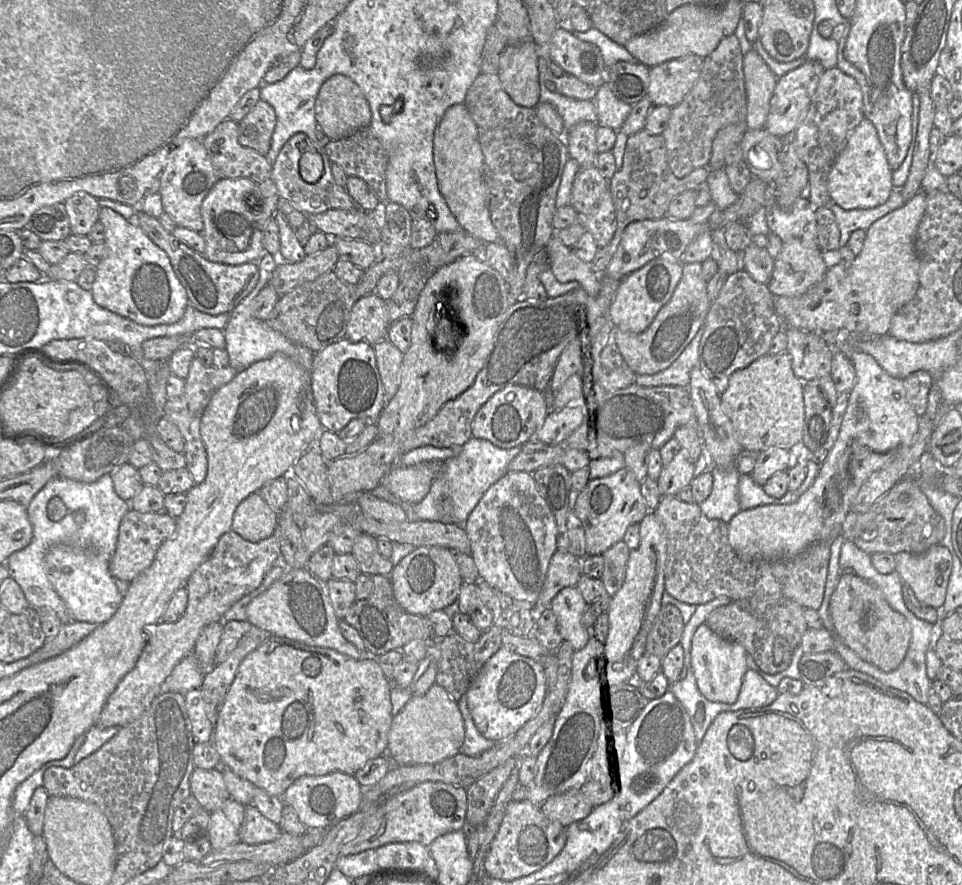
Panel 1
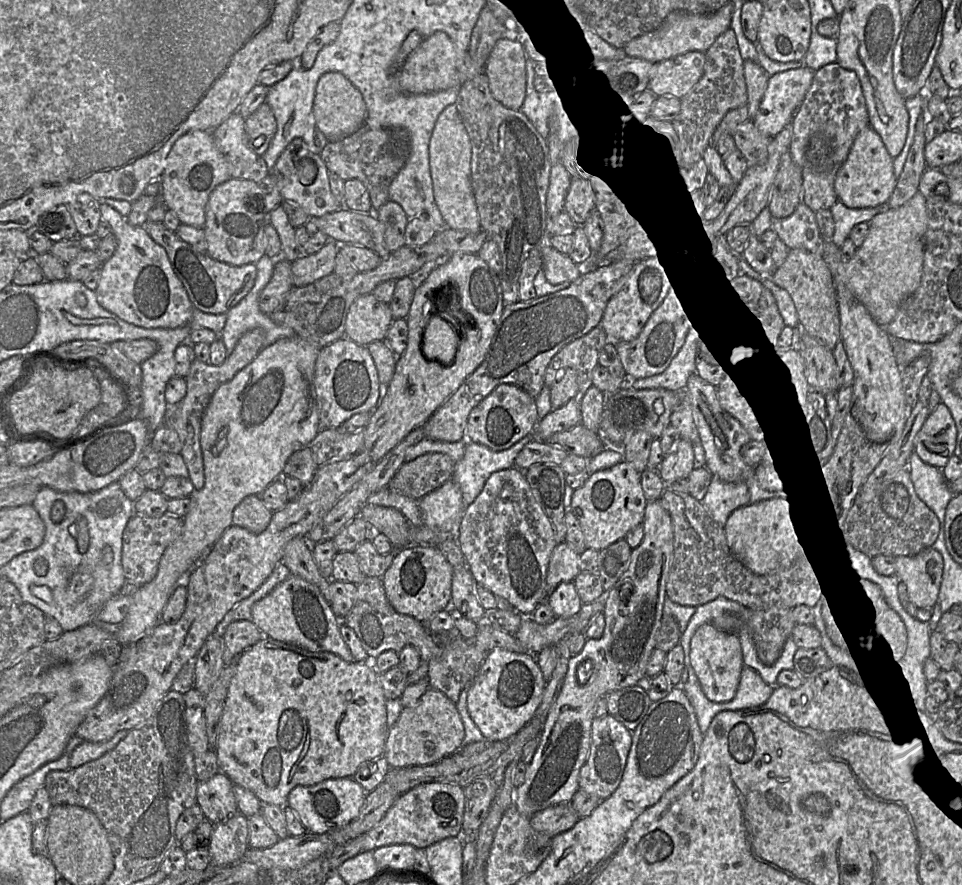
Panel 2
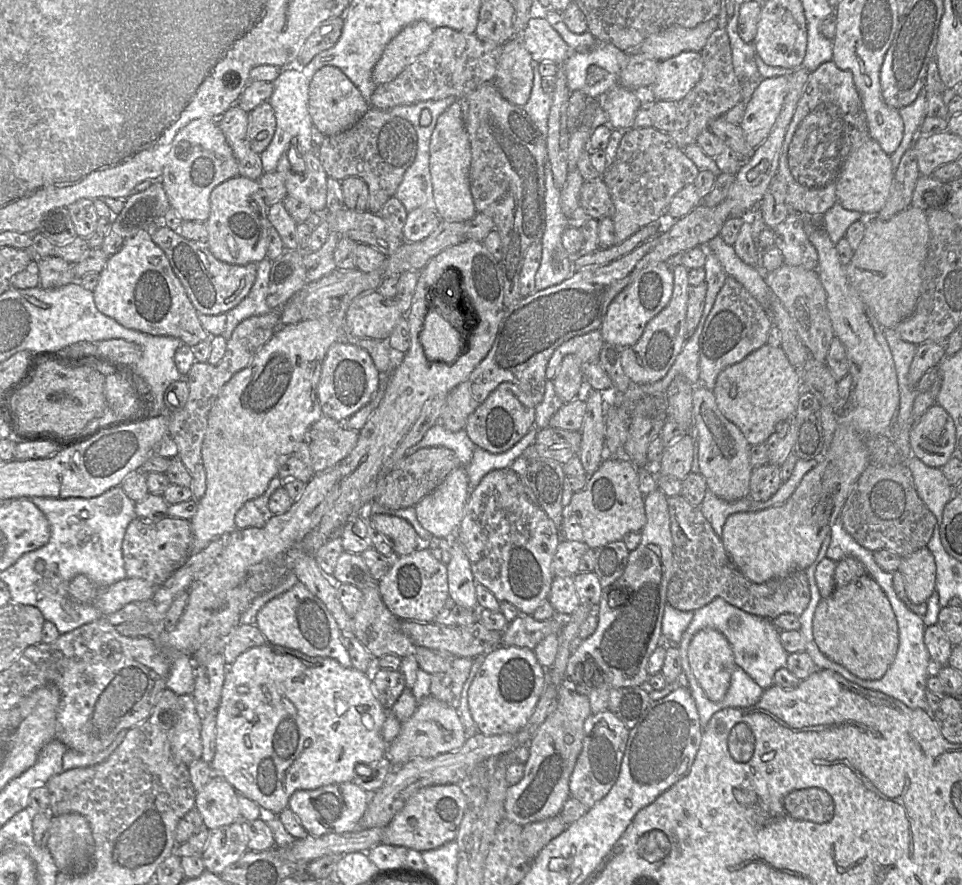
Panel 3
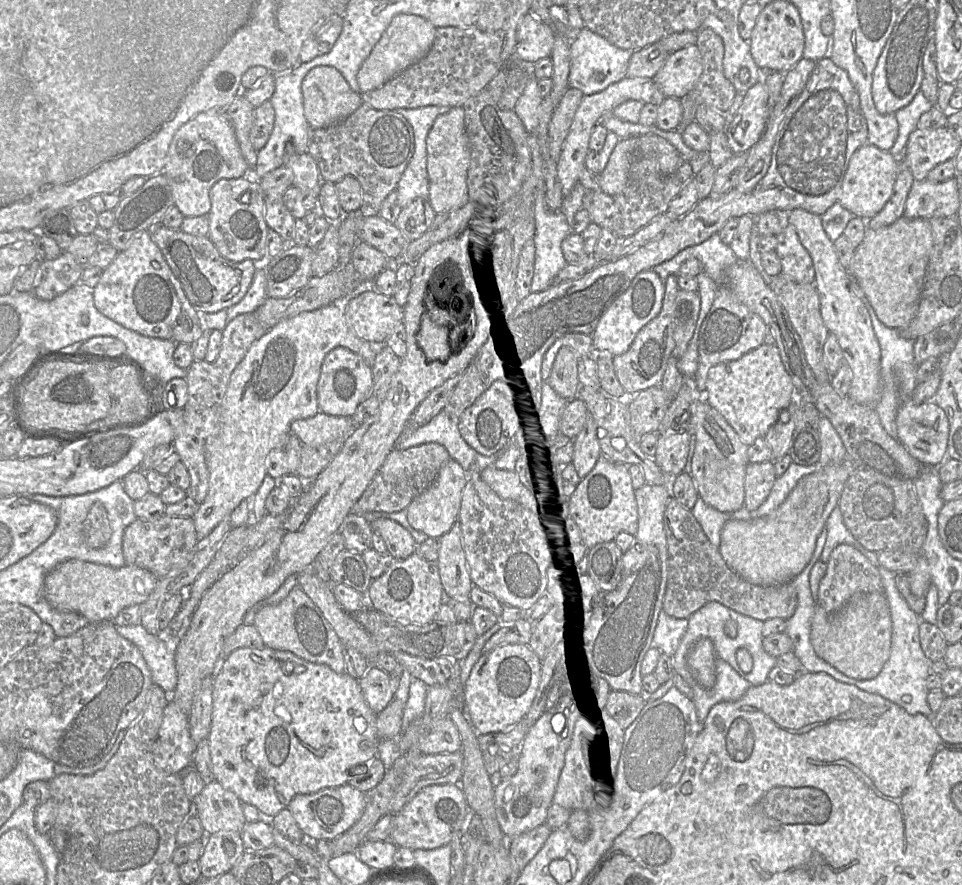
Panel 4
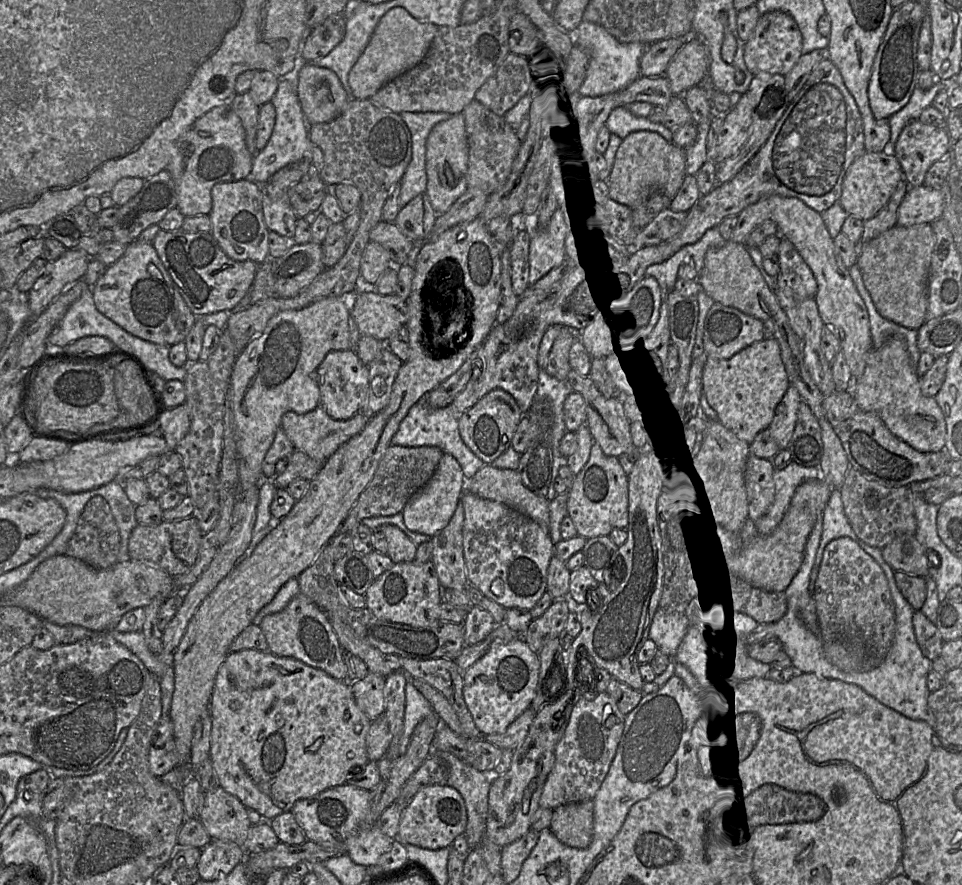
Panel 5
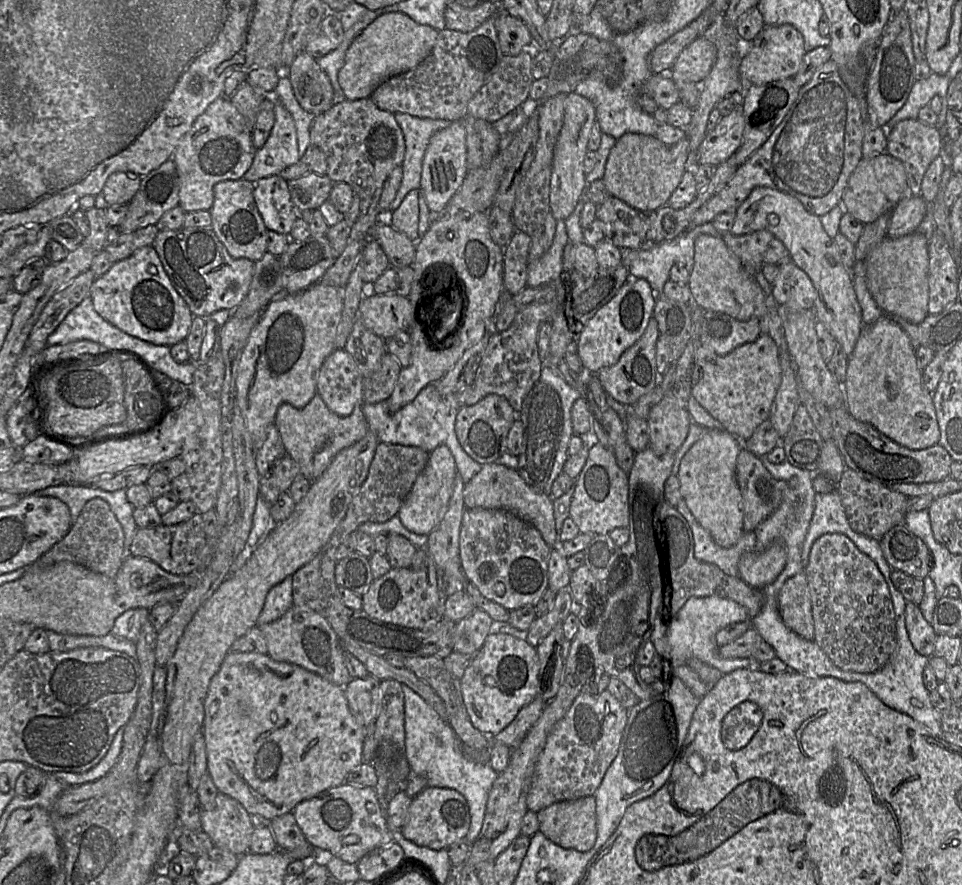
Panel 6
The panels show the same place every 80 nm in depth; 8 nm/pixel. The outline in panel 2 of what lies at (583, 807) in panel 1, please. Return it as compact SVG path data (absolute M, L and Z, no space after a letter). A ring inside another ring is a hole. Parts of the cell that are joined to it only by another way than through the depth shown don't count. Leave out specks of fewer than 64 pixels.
M565 802L535 813L530 824L534 830L553 838L572 828L579 819L570 802Z

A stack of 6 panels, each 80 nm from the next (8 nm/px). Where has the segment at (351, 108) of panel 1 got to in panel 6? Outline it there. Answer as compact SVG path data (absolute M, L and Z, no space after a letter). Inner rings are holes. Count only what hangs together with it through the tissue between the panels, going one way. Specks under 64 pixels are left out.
M301 51L288 68L293 92L301 107L314 116L333 105L334 90L327 74L315 58Z

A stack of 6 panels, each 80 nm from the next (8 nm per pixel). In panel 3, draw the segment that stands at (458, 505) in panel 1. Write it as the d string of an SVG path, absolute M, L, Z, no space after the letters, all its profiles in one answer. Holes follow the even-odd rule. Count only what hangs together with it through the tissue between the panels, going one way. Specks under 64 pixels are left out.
M533 426L526 435L506 452L494 454L475 448L470 463L465 467L468 477L469 493L475 489L483 477L493 470L507 469L522 456L525 449L535 443L538 429Z

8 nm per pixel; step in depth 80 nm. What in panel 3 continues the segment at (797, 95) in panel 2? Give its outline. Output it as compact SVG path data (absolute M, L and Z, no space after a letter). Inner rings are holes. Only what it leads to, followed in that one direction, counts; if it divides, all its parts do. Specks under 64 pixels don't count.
M788 75L761 79L746 104L739 125L752 148L758 147L769 135L782 108L788 83Z

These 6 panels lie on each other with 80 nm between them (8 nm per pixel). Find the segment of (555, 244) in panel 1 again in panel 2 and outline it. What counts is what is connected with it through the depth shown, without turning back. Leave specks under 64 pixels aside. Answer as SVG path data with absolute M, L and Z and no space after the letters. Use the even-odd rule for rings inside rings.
M552 240L549 243L545 243L542 248L542 255L547 279L552 284L573 282L582 274L599 265L595 264L595 254L593 262L578 262L570 255L562 253L554 246Z

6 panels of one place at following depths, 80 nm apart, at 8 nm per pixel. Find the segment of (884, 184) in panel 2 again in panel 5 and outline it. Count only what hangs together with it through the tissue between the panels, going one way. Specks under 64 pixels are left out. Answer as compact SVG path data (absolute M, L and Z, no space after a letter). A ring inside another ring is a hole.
M864 151L853 161L844 177L839 203L850 216L870 220L888 203L901 179L903 172L893 154Z

